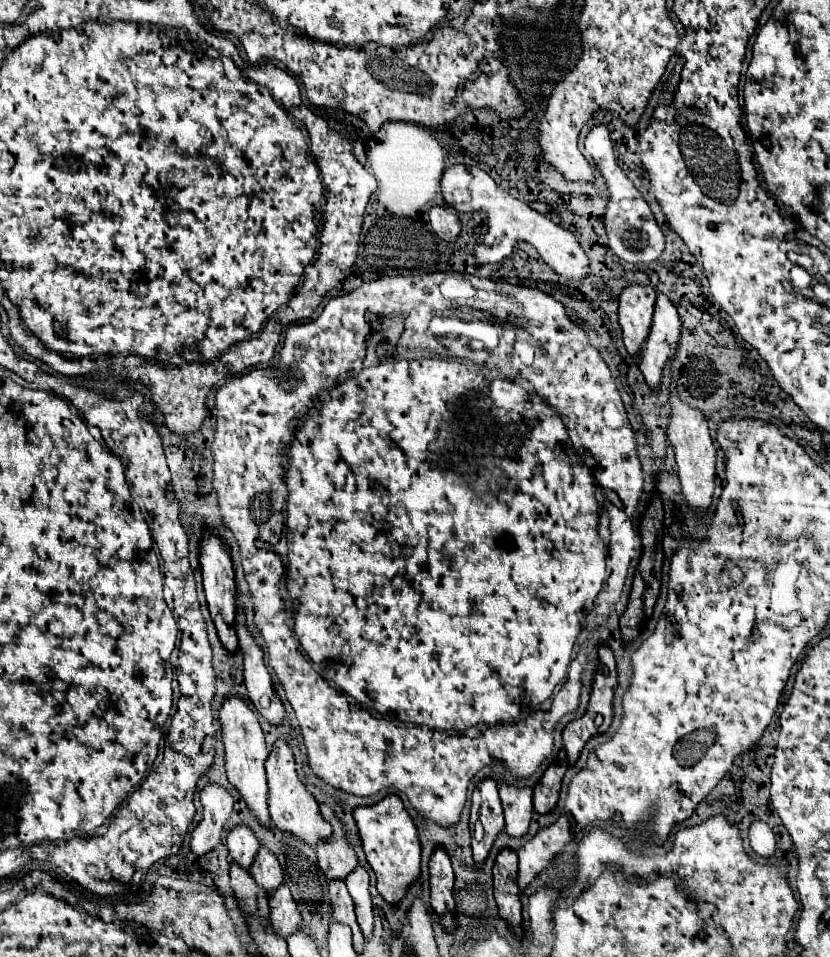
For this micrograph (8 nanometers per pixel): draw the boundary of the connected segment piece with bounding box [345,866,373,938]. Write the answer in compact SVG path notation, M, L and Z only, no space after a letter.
M357 866L353 874L347 876L345 880L349 894L355 902L355 914L359 928L365 938L371 938L373 934L373 910L371 910L371 896L369 896L369 874L365 868Z

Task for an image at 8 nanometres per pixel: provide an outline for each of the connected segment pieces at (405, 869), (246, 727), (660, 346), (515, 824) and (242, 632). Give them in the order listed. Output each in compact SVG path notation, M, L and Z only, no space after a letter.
M391 794L383 798L375 806L363 806L355 808L353 812L357 828L359 828L359 840L365 850L365 858L369 866L373 868L377 876L377 890L383 896L385 902L389 904L399 904L409 886L417 882L419 872L421 872L421 846L417 838L417 828L403 808L403 802L399 796Z
M231 696L221 706L221 724L223 724L223 744L225 744L225 768L231 786L241 794L251 814L257 818L261 826L271 828L271 818L267 810L267 776L265 776L265 760L269 750L265 748L265 736L259 726L255 710L247 702L237 696Z
M659 294L653 314L653 326L647 342L643 342L643 352L639 356L639 368L645 376L645 382L651 382L651 390L659 388L663 368L677 352L679 336L681 320L677 308L665 294Z
M503 784L499 786L499 796L503 802L505 832L515 838L525 836L533 816L533 790Z
M243 610L237 612L237 636L239 636L239 648L245 656L245 688L249 694L249 700L253 702L255 710L271 724L279 726L285 718L285 708L273 688L271 674L265 666L263 652L247 632L243 624Z

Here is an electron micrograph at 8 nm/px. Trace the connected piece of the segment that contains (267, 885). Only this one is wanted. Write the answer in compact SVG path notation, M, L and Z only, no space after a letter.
M261 846L249 872L251 872L253 880L265 890L267 896L273 894L273 890L283 884L283 870L281 870L275 854L271 854L265 846Z

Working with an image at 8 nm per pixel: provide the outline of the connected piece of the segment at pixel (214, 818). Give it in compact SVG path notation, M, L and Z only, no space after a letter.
M207 784L201 792L201 804L203 820L199 822L191 838L191 850L197 856L211 852L221 842L223 828L233 812L233 798L223 786Z

